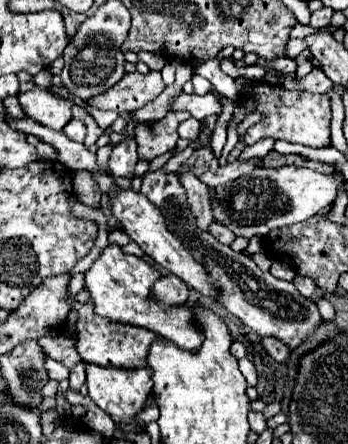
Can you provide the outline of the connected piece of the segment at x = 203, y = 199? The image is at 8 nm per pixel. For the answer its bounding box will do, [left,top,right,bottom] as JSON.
[181,165,209,231]

